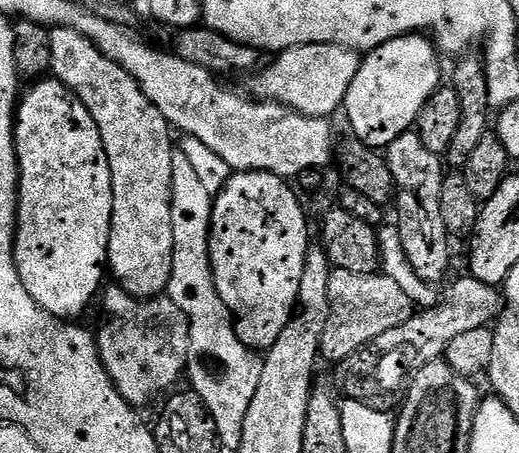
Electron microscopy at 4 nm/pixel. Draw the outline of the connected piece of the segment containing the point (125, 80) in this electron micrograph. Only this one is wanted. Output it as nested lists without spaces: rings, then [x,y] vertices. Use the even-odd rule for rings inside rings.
[[[73,28],[51,29],[52,71],[51,75],[62,81],[72,93],[90,110],[90,118],[102,134],[102,146],[110,162],[110,178],[114,206],[110,222],[108,243],[108,268],[117,285],[137,300],[160,298],[167,293],[170,274],[174,266],[174,226],[172,225],[172,145],[173,133],[168,119],[142,92],[142,86],[122,66],[118,66],[102,50],[94,46]]]

